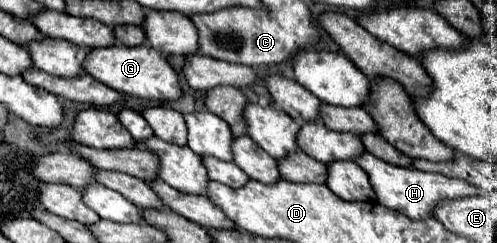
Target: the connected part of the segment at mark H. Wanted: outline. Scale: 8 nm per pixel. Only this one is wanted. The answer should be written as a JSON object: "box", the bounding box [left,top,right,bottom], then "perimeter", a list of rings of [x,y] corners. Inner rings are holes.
{"box":[357,153,481,219],"perimeter":[[[367,153],[361,155],[361,159],[357,159],[357,163],[361,165],[361,169],[367,171],[369,181],[373,185],[373,191],[377,195],[377,203],[395,209],[411,219],[429,219],[429,211],[435,203],[439,203],[441,199],[459,199],[459,197],[471,197],[471,195],[479,195],[481,191],[461,179],[453,179],[441,173],[425,173],[413,167],[397,167],[391,165],[383,159],[377,159],[375,155]]]}

